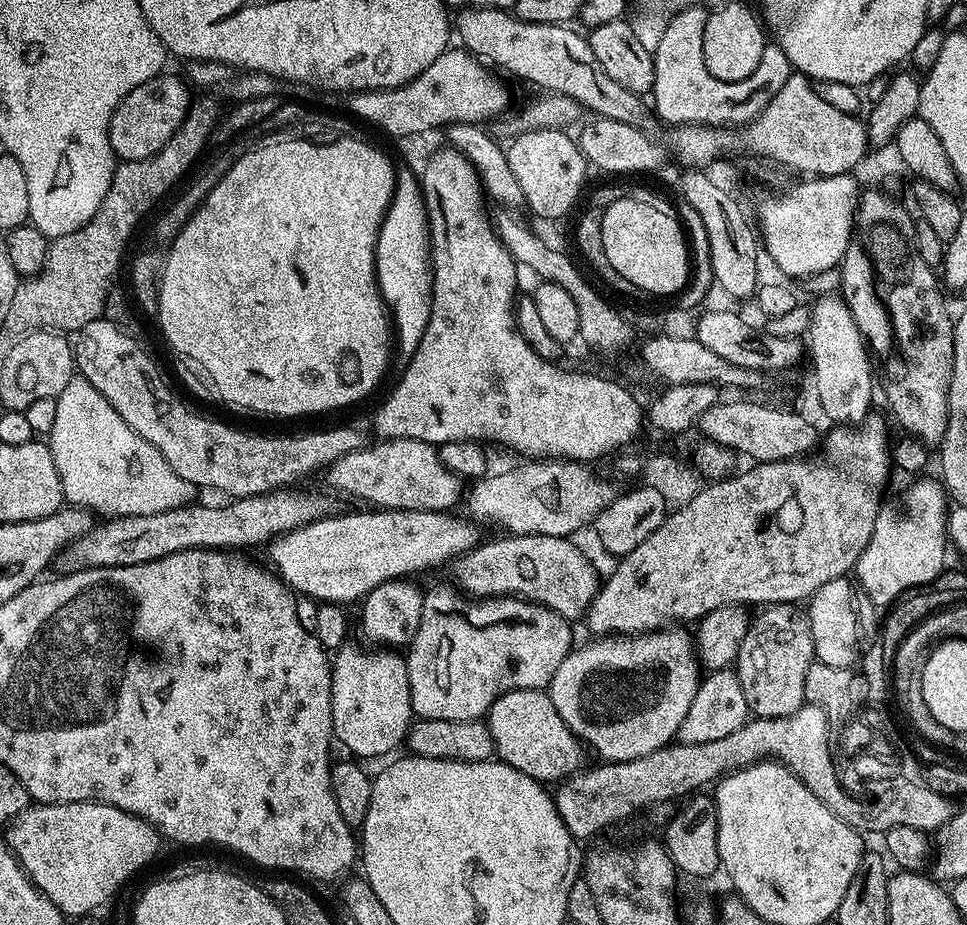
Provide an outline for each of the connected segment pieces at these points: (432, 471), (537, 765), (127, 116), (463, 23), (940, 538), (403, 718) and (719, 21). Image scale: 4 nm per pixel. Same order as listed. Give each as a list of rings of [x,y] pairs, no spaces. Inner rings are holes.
[[[402,438],[401,440],[384,440],[383,442],[376,442],[373,448],[367,448],[367,446],[361,446],[356,449],[355,452],[341,458],[338,462],[332,464],[332,467],[327,469],[326,477],[328,476],[328,484],[336,492],[341,492],[344,496],[353,496],[356,500],[361,500],[361,505],[371,506],[376,510],[391,510],[393,512],[447,512],[449,510],[455,509],[455,504],[461,503],[462,492],[460,496],[460,484],[462,484],[461,477],[457,476],[451,470],[447,469],[446,466],[442,464],[442,459],[440,459],[437,452],[437,445],[427,444],[421,440],[411,440],[410,438]]]
[[[539,688],[503,692],[488,711],[486,723],[496,747],[496,756],[503,763],[522,770],[541,782],[563,782],[585,767],[585,745],[562,722],[562,714],[554,706],[551,695]]]
[[[168,75],[155,76],[150,82],[138,86],[130,94],[126,94],[126,98],[116,107],[108,133],[112,148],[121,161],[148,160],[158,154],[158,150],[162,150],[162,146],[170,142],[170,138],[188,117],[189,85],[183,79],[180,81],[178,77]]]
[[[501,8],[463,9],[457,16],[454,30],[458,32],[459,43],[474,56],[495,67],[500,66],[508,73],[540,87],[541,91],[570,97],[583,109],[592,110],[593,115],[634,126],[651,141],[659,143],[662,140],[663,123],[649,103],[647,106],[639,93],[618,86],[602,70],[587,37],[580,36],[569,25],[527,23]]]
[[[916,478],[904,492],[904,505],[900,509],[881,507],[874,522],[874,534],[866,550],[858,558],[855,579],[873,604],[887,606],[903,592],[928,584],[945,571],[944,544],[948,534],[949,497],[939,479]]]
[[[352,643],[335,649],[331,661],[332,735],[353,752],[353,757],[365,756],[368,760],[375,756],[391,757],[391,752],[405,743],[414,723],[408,661],[396,650],[359,648]]]
[[[730,2],[720,7],[716,12],[711,11],[706,27],[703,32],[703,62],[706,70],[709,70],[712,77],[727,84],[737,84],[744,81],[750,74],[756,72],[758,63],[761,62],[762,54],[768,43],[767,37],[763,37],[764,28],[759,17],[744,4],[740,2]]]

